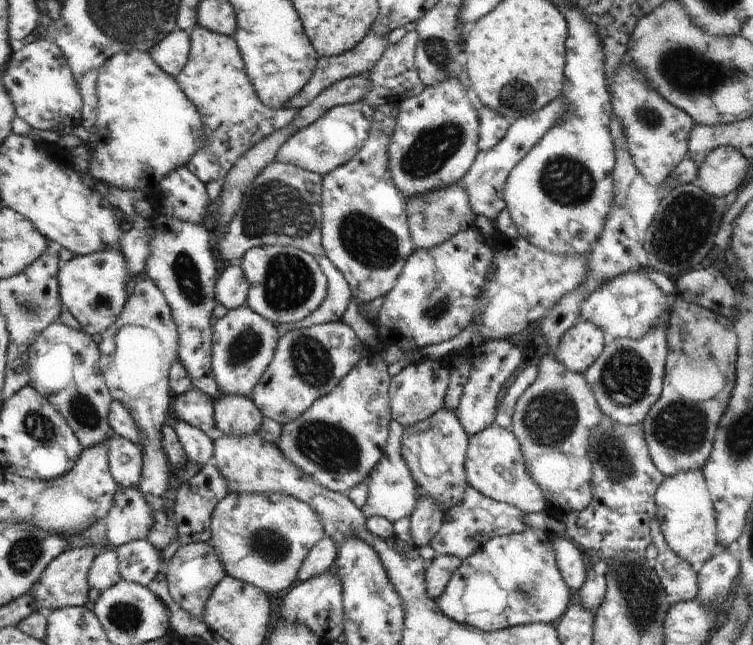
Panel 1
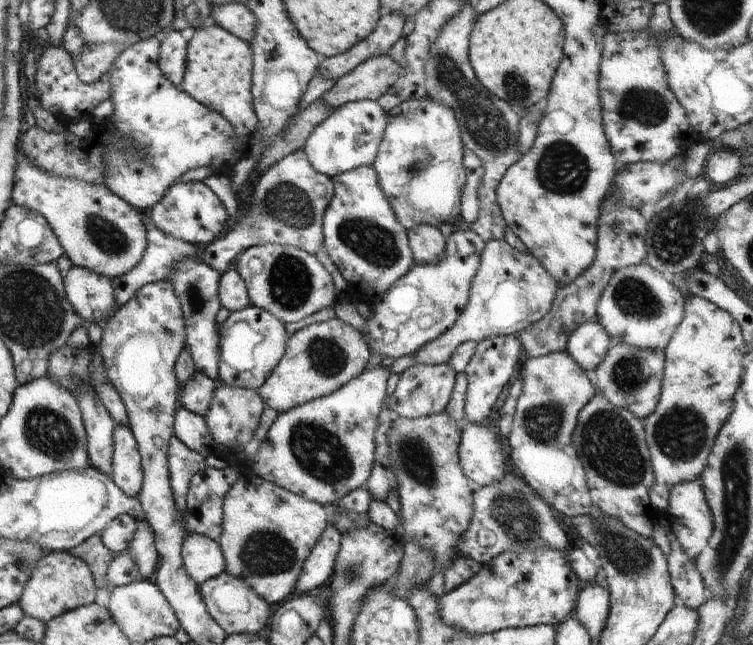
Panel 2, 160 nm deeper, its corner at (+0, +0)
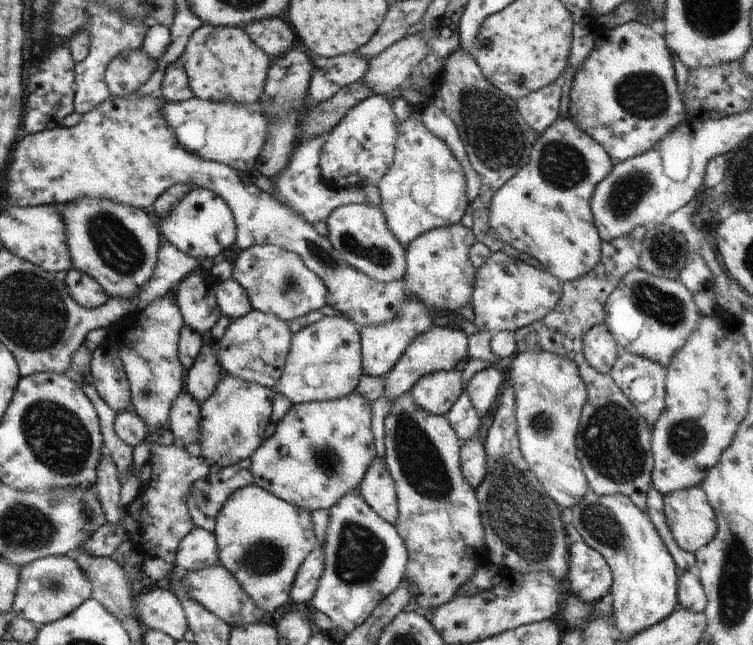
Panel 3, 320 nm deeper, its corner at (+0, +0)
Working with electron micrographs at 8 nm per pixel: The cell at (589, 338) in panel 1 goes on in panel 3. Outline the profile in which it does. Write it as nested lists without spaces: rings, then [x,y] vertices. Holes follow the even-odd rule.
[[[604,324],[590,328],[582,338],[582,354],[586,364],[601,374],[612,370],[619,351],[619,346]]]

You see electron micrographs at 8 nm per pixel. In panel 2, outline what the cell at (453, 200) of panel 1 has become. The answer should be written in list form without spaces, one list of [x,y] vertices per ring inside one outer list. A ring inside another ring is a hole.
[[[420,224],[407,231],[408,241],[415,264],[432,264],[444,256],[446,239],[438,226]]]

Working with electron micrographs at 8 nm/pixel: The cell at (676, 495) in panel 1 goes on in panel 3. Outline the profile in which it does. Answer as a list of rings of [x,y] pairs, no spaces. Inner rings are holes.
[[[700,486],[663,496],[664,516],[676,544],[696,554],[716,535],[716,514]]]

